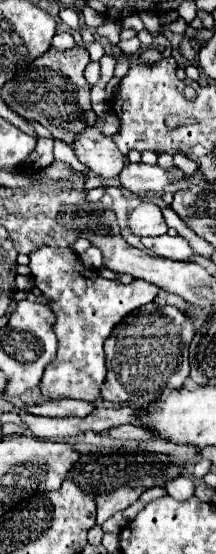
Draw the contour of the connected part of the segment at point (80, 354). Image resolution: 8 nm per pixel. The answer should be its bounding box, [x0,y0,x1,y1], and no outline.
[31,248,157,400]

